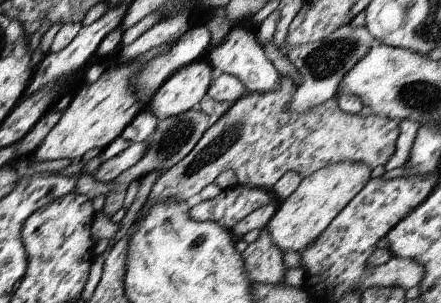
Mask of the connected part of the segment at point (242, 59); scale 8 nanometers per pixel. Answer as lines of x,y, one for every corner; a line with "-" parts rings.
239,23
232,27
230,33
224,37
224,43
209,47
205,58
212,67
212,81
216,80
222,73
234,75
244,85
245,92
256,96
278,88
282,75
266,57
265,49
256,38
256,32
247,23

